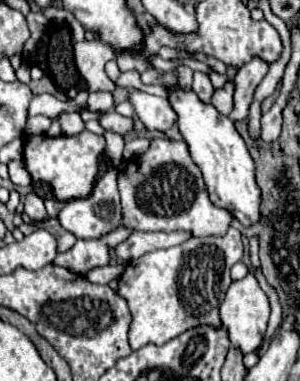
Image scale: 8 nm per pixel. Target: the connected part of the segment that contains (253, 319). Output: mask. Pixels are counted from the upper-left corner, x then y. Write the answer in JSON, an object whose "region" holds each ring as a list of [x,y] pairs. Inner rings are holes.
{"region":[[[249,272],[243,280],[237,280],[229,286],[225,300],[221,304],[221,322],[229,332],[231,344],[239,348],[243,354],[249,354],[257,350],[263,342],[263,334],[267,330],[267,320],[269,320],[269,300],[267,294],[261,290],[257,278],[253,272]]]}

